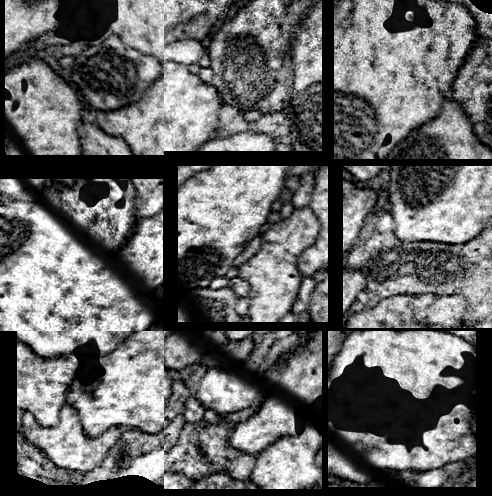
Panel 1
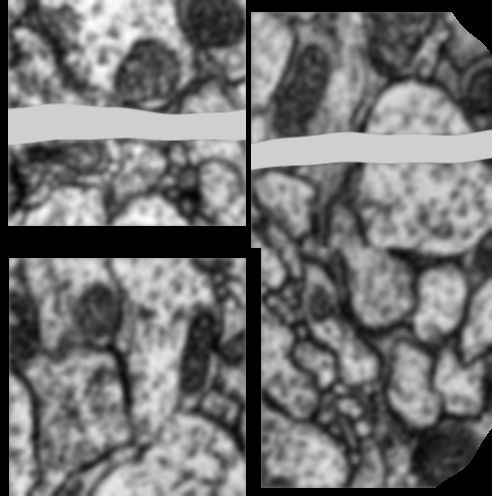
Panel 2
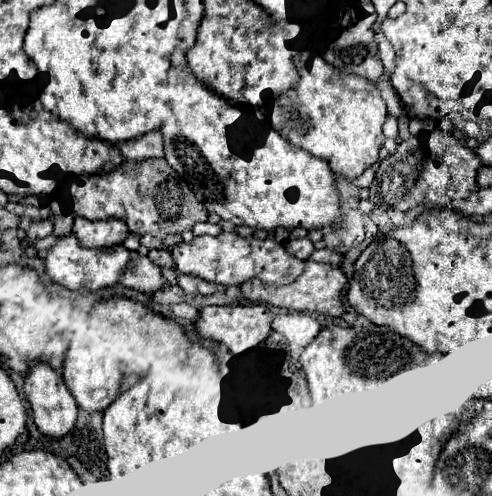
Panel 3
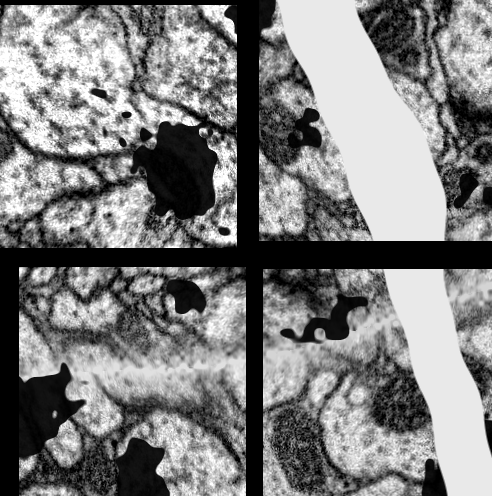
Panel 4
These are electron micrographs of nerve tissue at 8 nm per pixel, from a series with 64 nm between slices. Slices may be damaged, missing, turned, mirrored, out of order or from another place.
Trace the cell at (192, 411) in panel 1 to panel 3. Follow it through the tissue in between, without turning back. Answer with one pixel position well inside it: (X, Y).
(39, 230)

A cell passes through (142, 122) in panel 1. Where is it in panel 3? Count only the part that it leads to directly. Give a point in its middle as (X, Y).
(343, 118)

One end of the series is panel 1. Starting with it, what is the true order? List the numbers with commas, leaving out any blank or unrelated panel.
1, 3, 2, 4

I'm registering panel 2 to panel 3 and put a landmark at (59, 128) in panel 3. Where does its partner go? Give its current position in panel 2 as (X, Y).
(271, 458)

